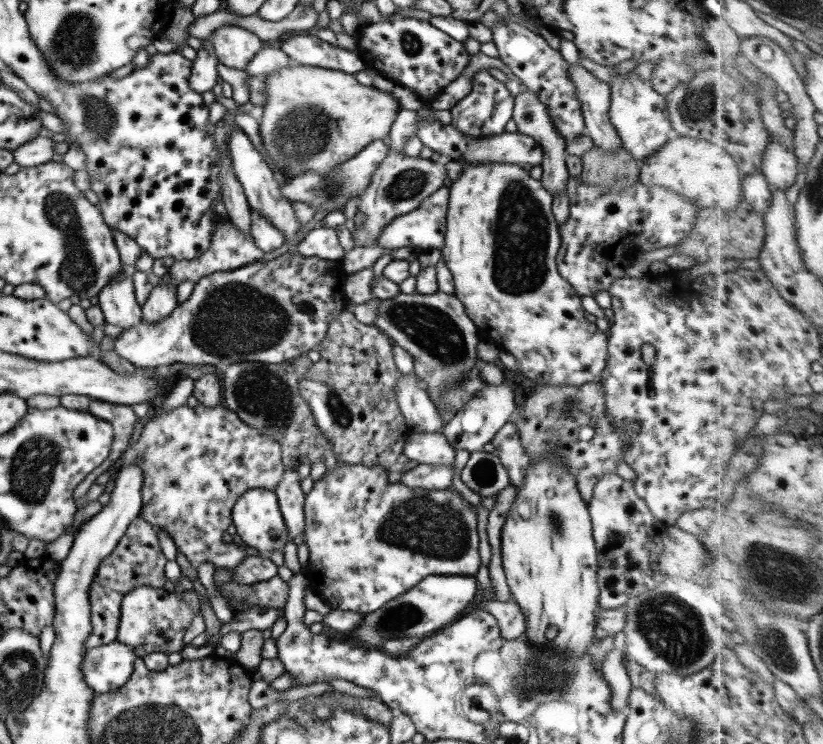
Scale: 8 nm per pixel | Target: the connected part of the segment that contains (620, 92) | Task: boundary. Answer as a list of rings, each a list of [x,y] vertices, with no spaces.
[[[634,71],[613,78],[609,85],[611,86],[611,107],[609,108],[611,123],[621,138],[623,147],[640,166],[649,156],[656,154],[674,135],[666,96],[658,94],[652,88],[650,81],[648,83],[638,79]]]

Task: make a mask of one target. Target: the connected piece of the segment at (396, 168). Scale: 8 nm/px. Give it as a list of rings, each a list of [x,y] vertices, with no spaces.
[[[385,136],[382,140],[387,144],[389,151],[358,201],[358,211],[362,211],[367,216],[367,220],[356,227],[356,237],[352,237],[355,242],[354,247],[378,244],[377,240],[383,226],[386,226],[395,216],[420,207],[425,198],[444,186],[447,177],[446,168],[438,161],[419,156],[408,157],[403,150],[395,150],[391,147],[389,136]]]

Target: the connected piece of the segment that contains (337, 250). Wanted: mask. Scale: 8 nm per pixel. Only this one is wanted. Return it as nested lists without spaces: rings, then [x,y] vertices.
[[[319,227],[311,230],[299,241],[298,254],[303,257],[318,257],[328,261],[341,261],[345,250],[340,245],[336,229]]]

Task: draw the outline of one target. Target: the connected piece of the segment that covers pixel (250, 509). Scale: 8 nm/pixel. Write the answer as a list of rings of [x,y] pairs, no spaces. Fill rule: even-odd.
[[[253,488],[241,494],[231,510],[231,520],[237,528],[237,534],[244,541],[244,546],[255,548],[262,558],[270,558],[274,551],[283,552],[284,544],[291,540],[273,490]]]

